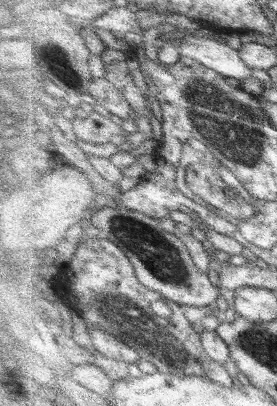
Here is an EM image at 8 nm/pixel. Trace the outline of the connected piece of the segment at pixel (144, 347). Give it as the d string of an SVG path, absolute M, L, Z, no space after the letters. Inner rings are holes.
M84 236L70 249L74 262L70 259L68 262L70 268L58 278L58 284L64 284L64 296L68 296L68 304L72 304L72 308L80 308L80 312L84 312L84 316L88 320L92 320L92 324L96 324L96 328L104 328L106 332L120 336L124 342L128 342L132 348L136 348L142 358L152 362L162 372L180 376L204 376L227 387L236 385L236 379L230 376L226 366L216 362L207 353L201 331L194 328L194 324L184 314L183 307L177 306L160 292L155 292L154 289L144 285L136 274L131 257L123 248L104 236L101 239L88 239ZM154 302L166 303L166 306L172 311L172 315L166 318L158 316L154 310Z

